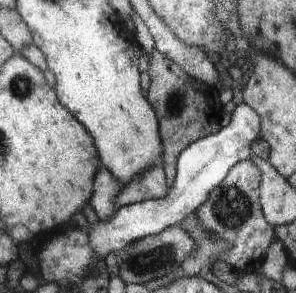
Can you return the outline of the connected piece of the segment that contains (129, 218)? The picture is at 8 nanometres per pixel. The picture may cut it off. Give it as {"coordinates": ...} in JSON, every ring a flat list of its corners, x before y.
{"coordinates":[[245,102,236,105,232,111,228,126,219,129,216,134,208,135,207,137,193,142,188,148,185,148,180,153,177,160,178,169,174,184,163,197,160,197,159,199,148,199,121,207,115,214,115,217,106,225,98,221,98,226,96,226,94,230,91,229,88,224,86,230,89,232,91,245,96,254,98,253,105,257,109,252,121,252,128,244,132,244,135,241,150,235,154,236,160,234,166,227,180,225,180,222,182,222,188,214,192,214,192,212,208,200,210,192,222,184,222,181,226,178,226,175,232,166,238,164,240,161,250,160,253,154,250,144,261,137,260,133,261,118,259,117,259,114]]}

